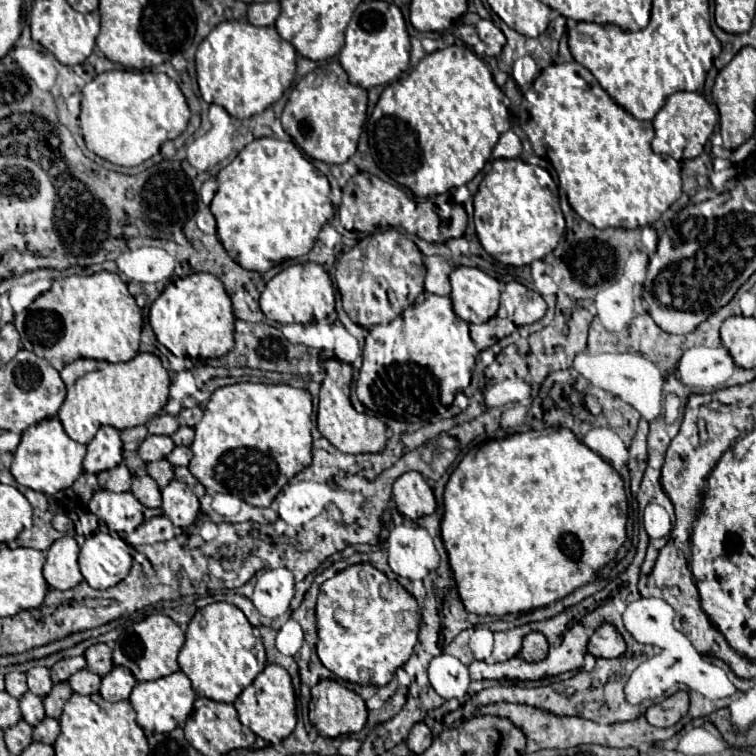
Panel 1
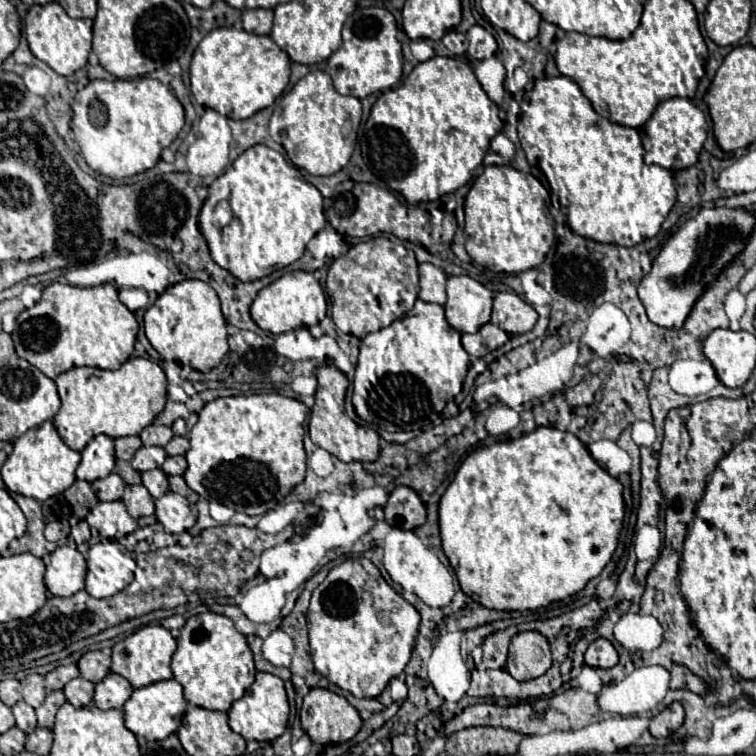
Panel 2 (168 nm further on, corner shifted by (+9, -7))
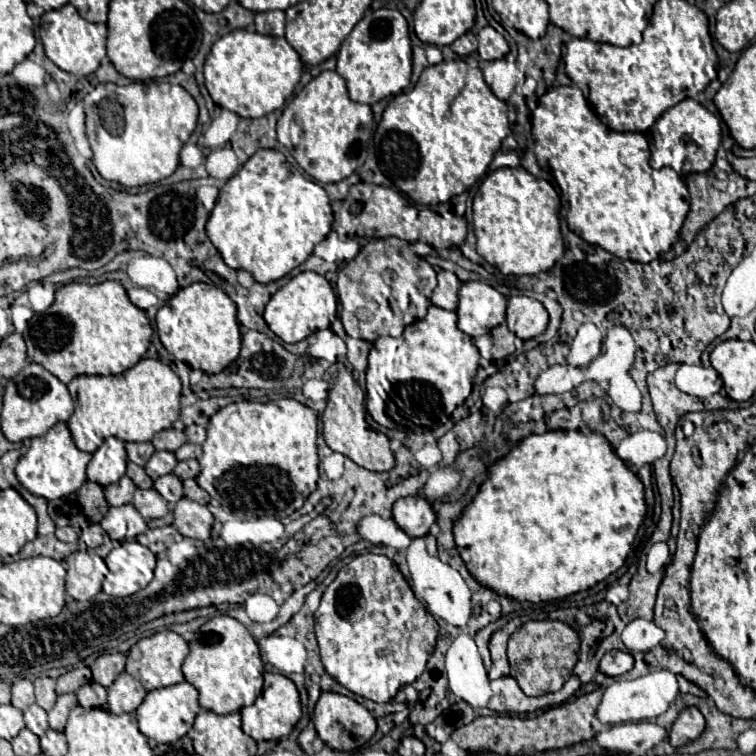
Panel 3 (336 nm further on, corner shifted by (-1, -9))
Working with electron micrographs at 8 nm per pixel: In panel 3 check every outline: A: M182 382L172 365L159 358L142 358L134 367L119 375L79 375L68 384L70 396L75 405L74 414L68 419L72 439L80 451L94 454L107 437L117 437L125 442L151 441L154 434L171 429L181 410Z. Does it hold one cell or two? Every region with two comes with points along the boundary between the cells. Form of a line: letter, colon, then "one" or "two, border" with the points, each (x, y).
A: one

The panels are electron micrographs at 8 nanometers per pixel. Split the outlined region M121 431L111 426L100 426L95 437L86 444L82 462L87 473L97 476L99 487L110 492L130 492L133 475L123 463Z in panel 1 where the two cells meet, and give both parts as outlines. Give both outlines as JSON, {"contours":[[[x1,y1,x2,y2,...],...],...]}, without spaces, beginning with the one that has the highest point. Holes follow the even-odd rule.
{"contours":[[[100,426,95,437,86,444,86,455,82,462,87,473,99,474,112,470,123,462,121,431,111,426]],[[125,463,118,464,112,470,104,470,96,474,99,487,110,492,130,492,133,475]]]}

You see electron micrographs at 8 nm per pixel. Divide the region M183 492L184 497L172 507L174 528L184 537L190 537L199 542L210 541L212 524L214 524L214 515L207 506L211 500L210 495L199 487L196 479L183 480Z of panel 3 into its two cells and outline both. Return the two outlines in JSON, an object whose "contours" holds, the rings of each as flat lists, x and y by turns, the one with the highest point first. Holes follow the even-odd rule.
{"contours":[[[185,479,183,480,183,492,184,496,200,505,207,506,210,503,211,497,201,489,196,479]],[[183,497,172,507,173,526,184,537,199,542,210,541,214,515,208,506,200,505,188,497]]]}

